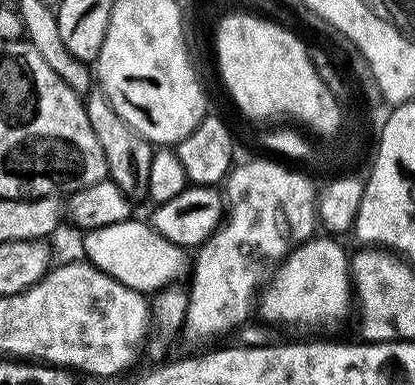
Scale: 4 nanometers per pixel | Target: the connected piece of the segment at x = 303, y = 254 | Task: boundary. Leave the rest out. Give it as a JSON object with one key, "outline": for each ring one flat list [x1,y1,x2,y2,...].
{"outline":[[330,235,321,236,294,248,275,269,257,297,260,321,268,325,288,324,291,328,323,328,326,324,335,328,350,312,352,315,353,285,348,249,343,249,335,241,338,239]]}

